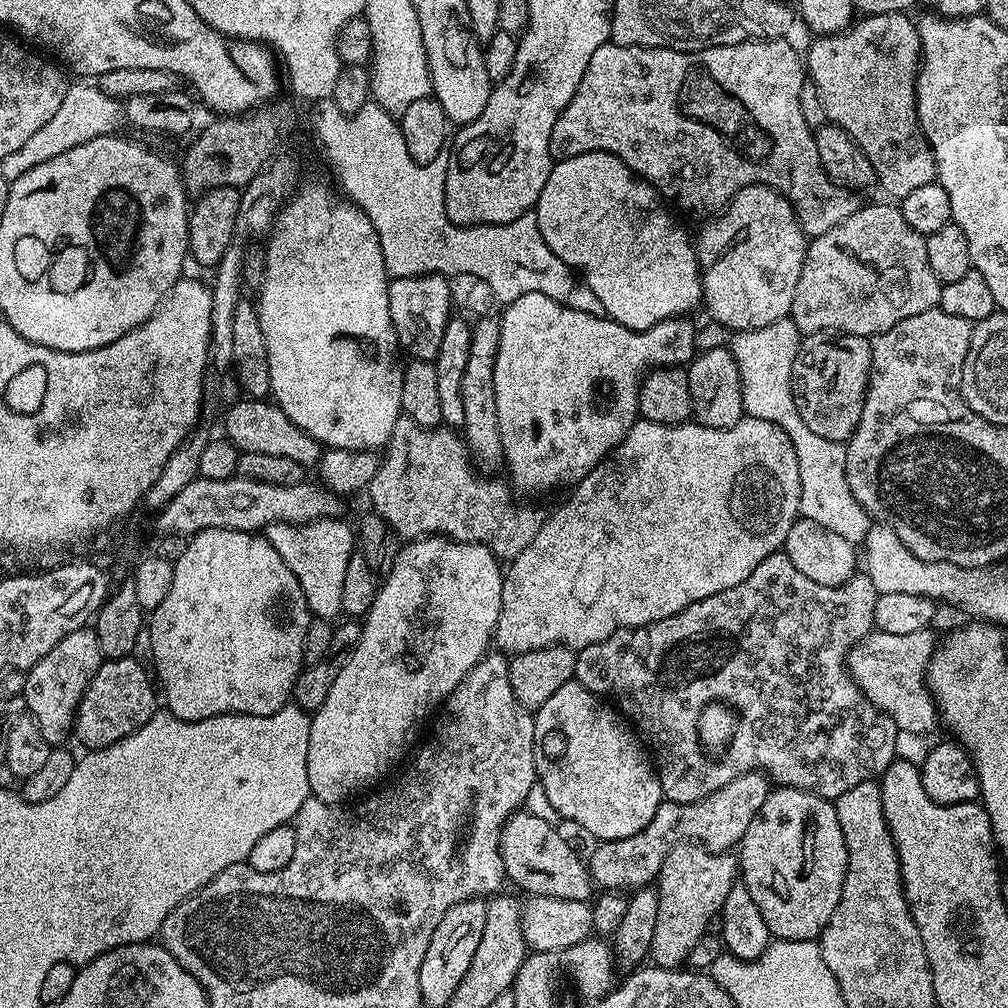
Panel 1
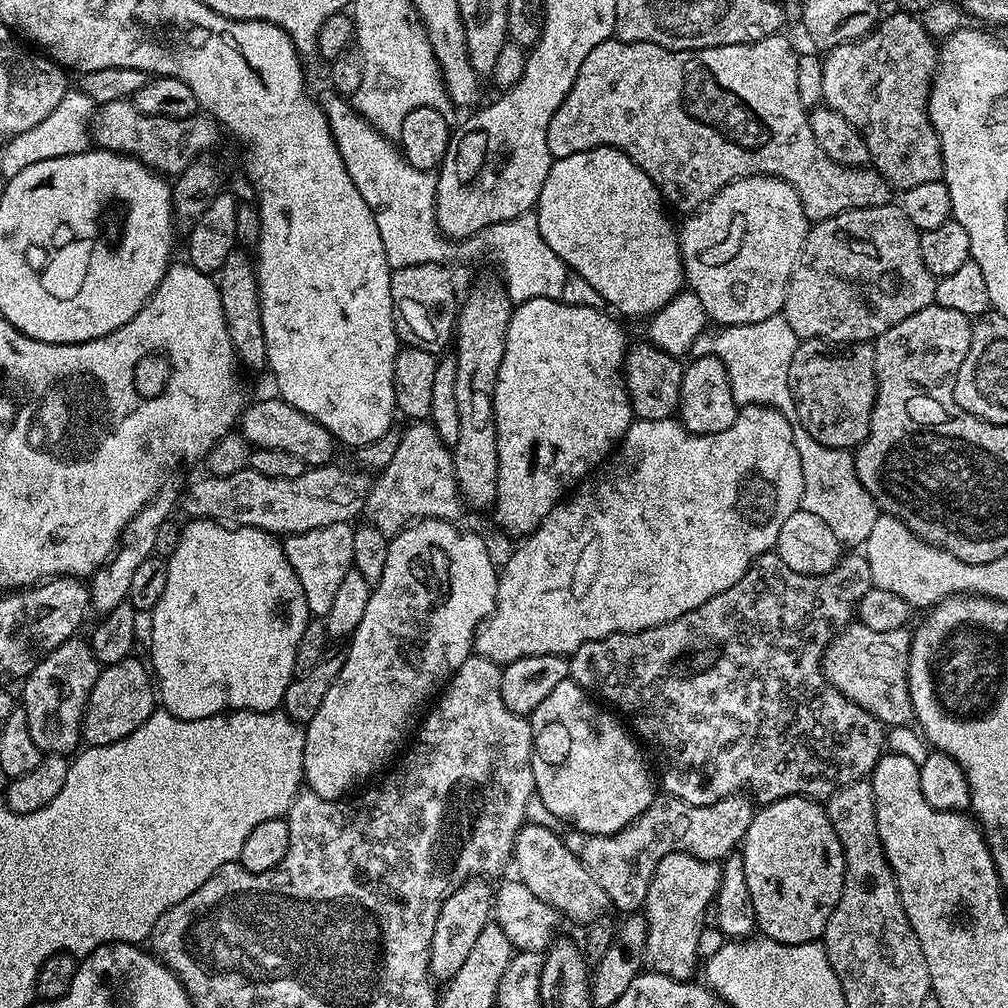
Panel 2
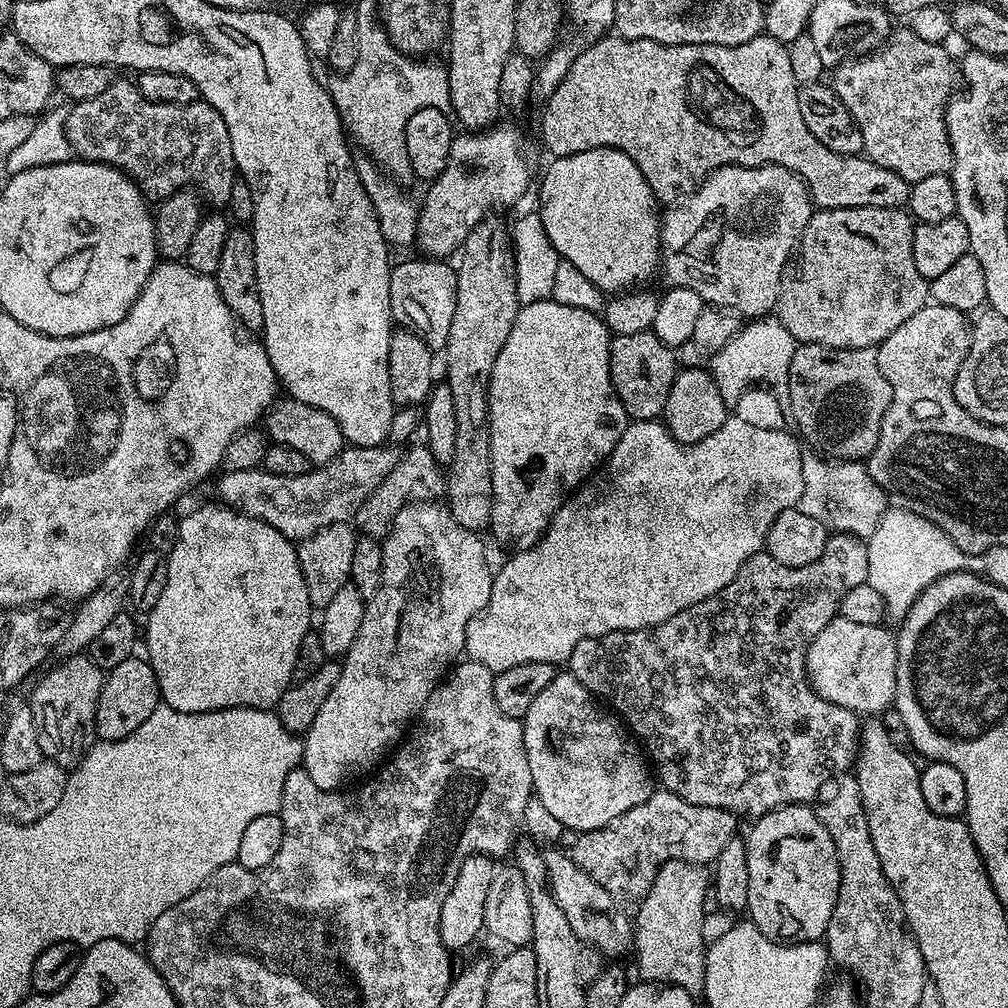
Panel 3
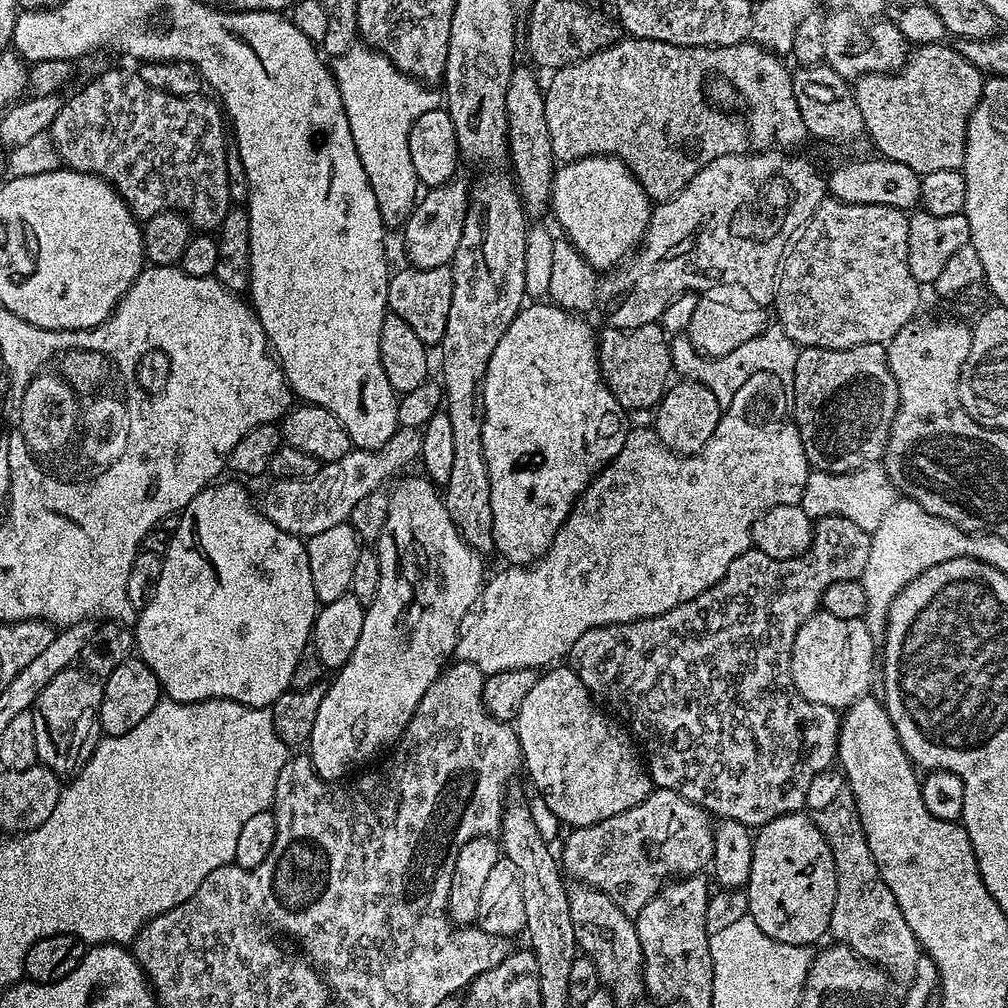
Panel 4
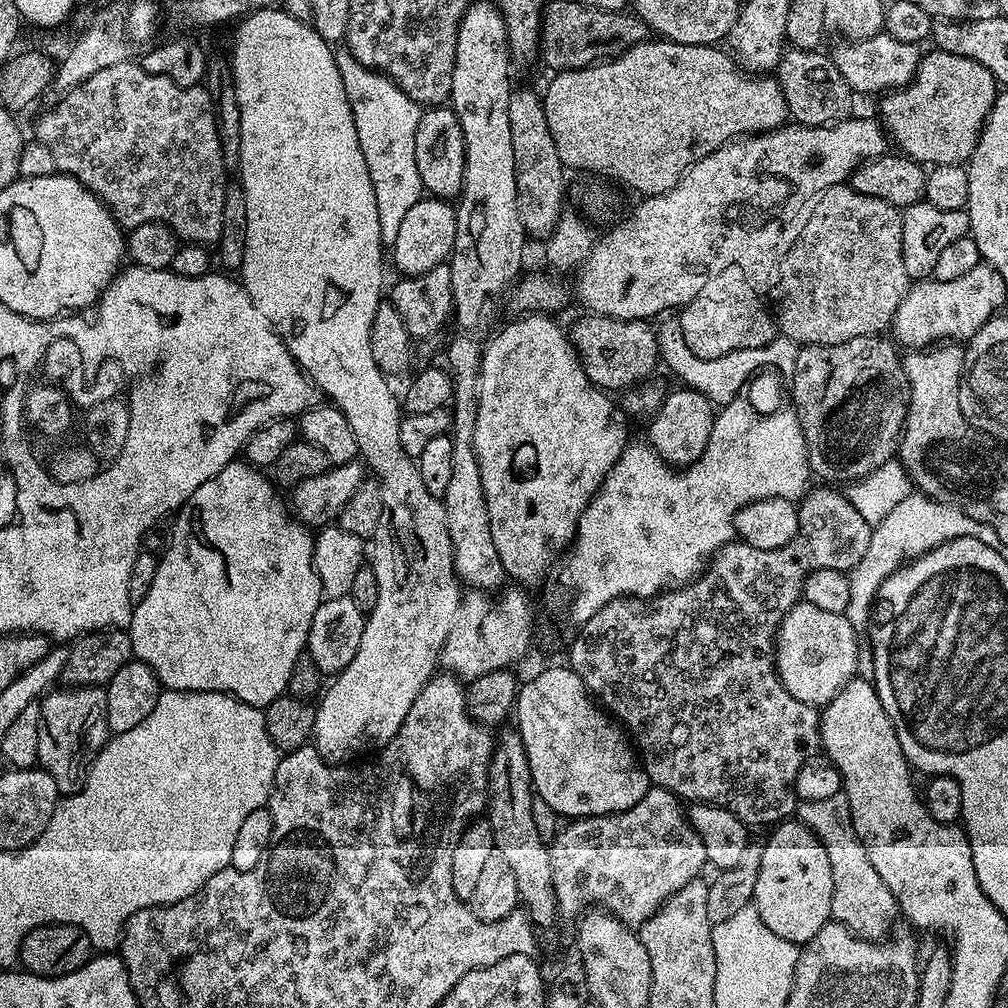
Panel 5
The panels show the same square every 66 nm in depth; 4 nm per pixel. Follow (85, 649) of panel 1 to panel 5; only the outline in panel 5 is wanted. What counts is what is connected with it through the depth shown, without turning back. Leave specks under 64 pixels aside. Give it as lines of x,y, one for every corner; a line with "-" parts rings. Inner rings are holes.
61,687
61,692
49,691
39,701
38,764
54,778
54,786
62,794
82,790
90,766
100,749
108,743
110,733
106,719
106,691
99,688

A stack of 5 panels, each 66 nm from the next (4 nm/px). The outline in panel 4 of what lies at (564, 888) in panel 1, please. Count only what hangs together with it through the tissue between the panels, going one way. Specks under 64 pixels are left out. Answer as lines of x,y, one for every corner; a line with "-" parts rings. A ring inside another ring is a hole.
587,886
573,887
568,894
570,902
570,919
574,922
574,934
576,935
576,947
583,955
594,962
598,972
603,991
611,994
617,1005
632,1004
641,995
645,995
644,986
644,959
642,958
642,946
638,942
638,934
633,917
630,917
615,904
605,892
599,888

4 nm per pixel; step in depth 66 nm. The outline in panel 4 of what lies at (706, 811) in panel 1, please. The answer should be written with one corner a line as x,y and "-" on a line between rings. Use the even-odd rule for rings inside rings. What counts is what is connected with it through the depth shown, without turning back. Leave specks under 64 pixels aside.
653,787
651,791
649,791
648,797
642,800
638,806
634,806
630,810
626,810
622,814
608,816
602,822
591,824
585,828
573,827
571,831
569,831
572,833
564,840
564,856
562,852
563,871
565,873
572,872
573,878
581,885
589,888
599,888
600,891
605,892
626,915
635,917
636,913
642,910
642,906
646,906
646,902
650,902
650,898
654,898
654,894
658,894
658,890
664,887
670,878
694,876
703,873
705,871
703,868
707,869
709,865
711,865
712,851
714,850
714,838
712,837
714,828
711,823
708,825
708,820
710,821
709,813
705,812
703,808
699,808
696,804
691,804
691,802
679,796
674,790

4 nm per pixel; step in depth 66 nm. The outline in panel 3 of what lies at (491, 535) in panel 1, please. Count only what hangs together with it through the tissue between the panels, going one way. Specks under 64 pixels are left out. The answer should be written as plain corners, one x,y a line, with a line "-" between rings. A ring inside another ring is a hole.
424,450
414,453
413,456
405,455
398,462
398,466
390,470
382,486
378,486
378,490
374,490
374,494
370,494
366,502
362,502
362,506
356,511
354,517
355,527
365,536
373,536
376,540
383,541
391,530
395,516
403,507
413,501
427,501
429,497
443,497
445,492
446,472
437,460
433,460

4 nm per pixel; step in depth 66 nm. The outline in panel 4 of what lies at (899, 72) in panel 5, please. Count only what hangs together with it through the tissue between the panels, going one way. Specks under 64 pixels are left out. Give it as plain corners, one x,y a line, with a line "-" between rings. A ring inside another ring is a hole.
832,10
829,13
823,17
823,63
844,80
855,82
866,74
899,72
900,67
908,61
910,45
891,19
876,18
865,23
863,19
843,10
-
864,24
868,25
864,28

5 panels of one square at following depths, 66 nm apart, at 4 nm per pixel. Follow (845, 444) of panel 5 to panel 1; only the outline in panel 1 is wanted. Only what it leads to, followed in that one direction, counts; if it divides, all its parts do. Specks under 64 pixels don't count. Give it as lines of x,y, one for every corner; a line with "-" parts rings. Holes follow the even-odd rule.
814,332
805,335
794,358
792,371
792,396
802,414
802,422
818,434
818,438
830,438
847,442
862,418
862,406
868,389
868,371
872,361
872,342
867,336
845,336
830,332

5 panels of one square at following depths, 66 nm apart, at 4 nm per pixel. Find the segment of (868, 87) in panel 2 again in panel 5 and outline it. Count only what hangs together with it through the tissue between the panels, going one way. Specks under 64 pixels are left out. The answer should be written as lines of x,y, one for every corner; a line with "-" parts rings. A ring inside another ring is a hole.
939,50
925,51
914,78
905,88
883,97
879,119
891,143
925,166
964,164
976,149
984,121
998,95
998,81
986,66

